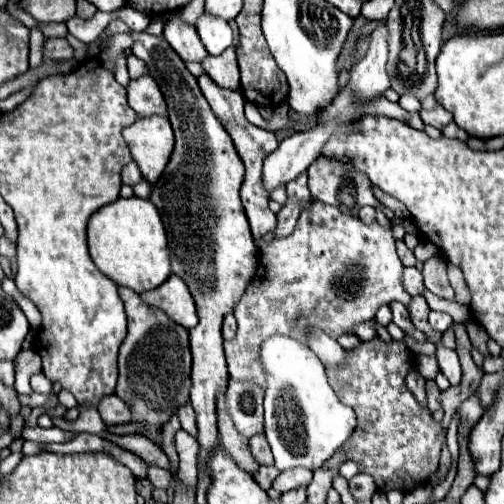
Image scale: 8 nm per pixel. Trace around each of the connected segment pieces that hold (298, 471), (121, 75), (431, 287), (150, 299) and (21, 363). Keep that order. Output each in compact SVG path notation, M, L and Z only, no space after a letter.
M296 467L296 469L288 469L288 471L280 473L276 477L276 481L274 481L272 487L278 489L278 491L282 491L282 493L286 493L286 491L296 489L296 487L302 487L302 485L306 487L310 481L312 481L312 471L302 469L302 467Z
M120 55L118 61L116 61L116 81L122 85L122 87L128 87L130 83L130 77L128 77L128 71L126 71L126 55Z
M434 255L434 257L426 259L422 273L424 273L424 283L426 283L428 291L454 301L454 291L448 283L448 275L446 275L446 259L442 255Z
M170 275L168 281L164 281L164 285L142 293L142 299L148 305L166 311L166 315L172 321L176 321L186 329L192 329L198 323L198 313L196 313L196 303L192 299L192 293L188 291L188 285L178 275Z
M22 349L15 359L15 389L19 394L32 393L30 377L42 370L42 360L32 349Z

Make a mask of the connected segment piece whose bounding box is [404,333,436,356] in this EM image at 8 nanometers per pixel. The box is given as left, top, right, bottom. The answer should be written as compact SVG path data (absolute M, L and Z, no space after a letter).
M405 333L404 341L407 347L417 355L436 356L436 346L431 342L416 343L408 333Z

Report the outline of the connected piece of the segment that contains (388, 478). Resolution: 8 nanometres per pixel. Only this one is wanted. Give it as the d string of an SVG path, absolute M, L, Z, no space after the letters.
M376 337L372 341L360 343L356 349L350 349L344 367L328 369L328 381L332 389L336 391L338 399L344 405L356 411L356 419L358 419L356 431L352 433L348 443L344 443L344 449L348 449L348 459L358 461L362 465L362 473L372 475L376 479L378 491L382 493L388 493L392 489L410 493L412 489L428 483L430 475L436 473L438 469L442 443L446 439L446 429L442 427L442 423L434 421L430 409L422 407L404 383L404 377L412 367L414 367L414 355L406 349L404 343L394 341L392 345L388 345L380 337Z

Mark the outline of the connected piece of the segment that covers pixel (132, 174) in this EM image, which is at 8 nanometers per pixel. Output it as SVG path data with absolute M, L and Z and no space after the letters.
M130 161L124 169L122 169L122 183L126 185L136 185L142 179L142 173L138 169L138 165L134 161Z

